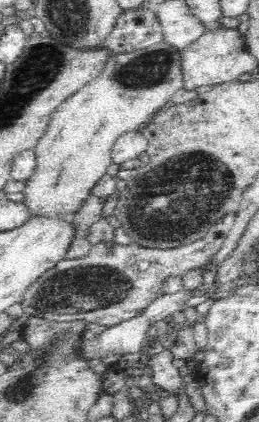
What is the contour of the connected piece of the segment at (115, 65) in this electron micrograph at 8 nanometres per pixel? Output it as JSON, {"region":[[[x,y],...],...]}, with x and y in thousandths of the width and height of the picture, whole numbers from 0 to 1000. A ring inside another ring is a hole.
{"region":[[[633,95],[502,126],[440,126],[378,182],[340,192],[201,273],[185,310],[135,348],[147,396],[89,455],[100,464],[93,479],[116,488],[116,502],[293,505],[351,462],[355,443],[409,412],[409,398],[436,384],[429,358],[444,329],[475,315],[541,308],[625,254],[660,244],[664,230],[695,211],[714,209],[703,152],[699,116]]]}

